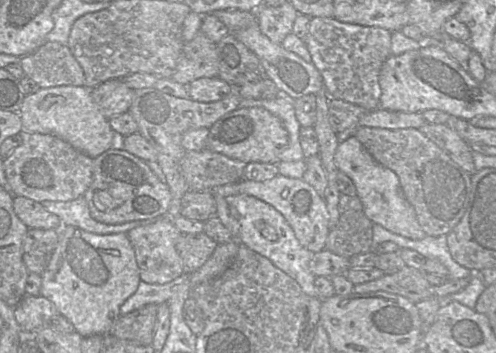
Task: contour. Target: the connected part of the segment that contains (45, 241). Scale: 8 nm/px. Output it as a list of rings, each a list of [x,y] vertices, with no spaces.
[[[28,228],[23,241],[23,262],[29,272],[42,274],[57,240],[57,230]]]

